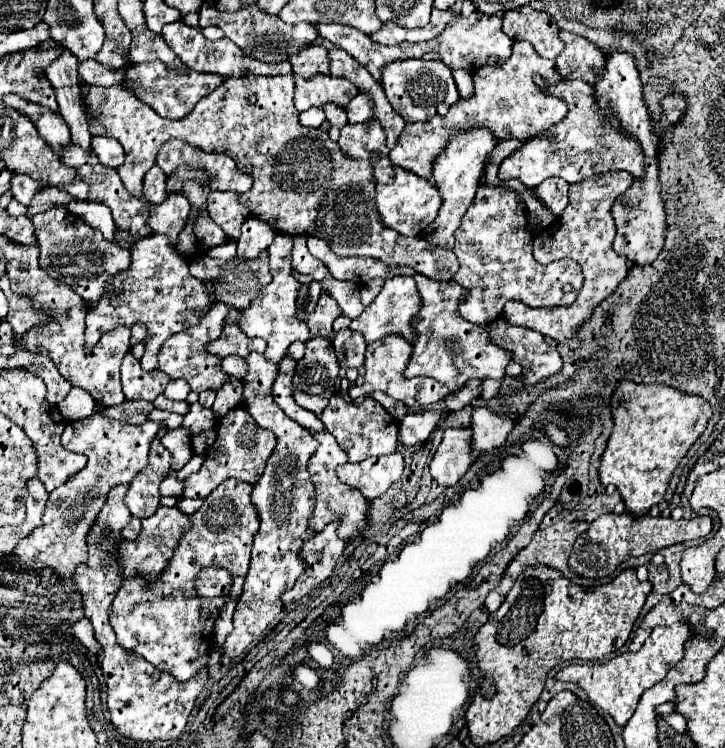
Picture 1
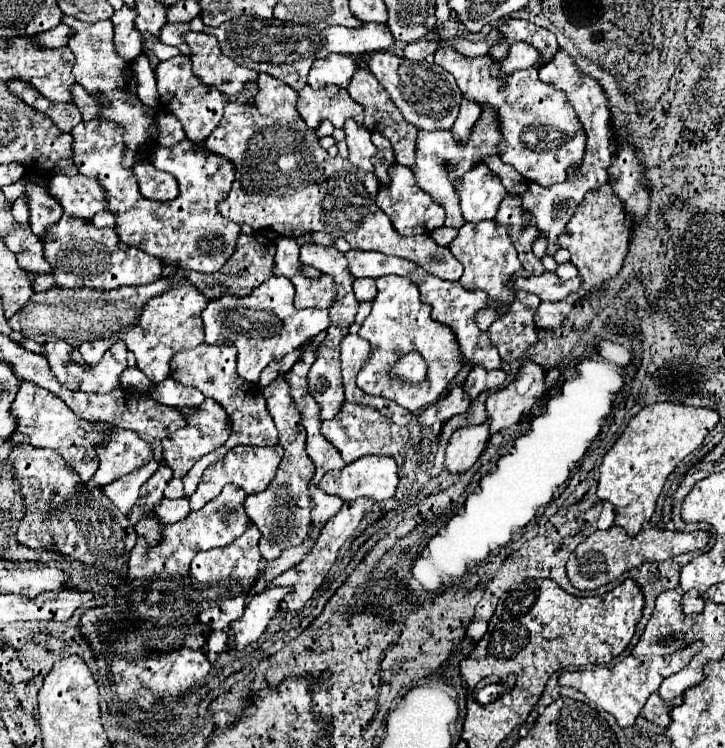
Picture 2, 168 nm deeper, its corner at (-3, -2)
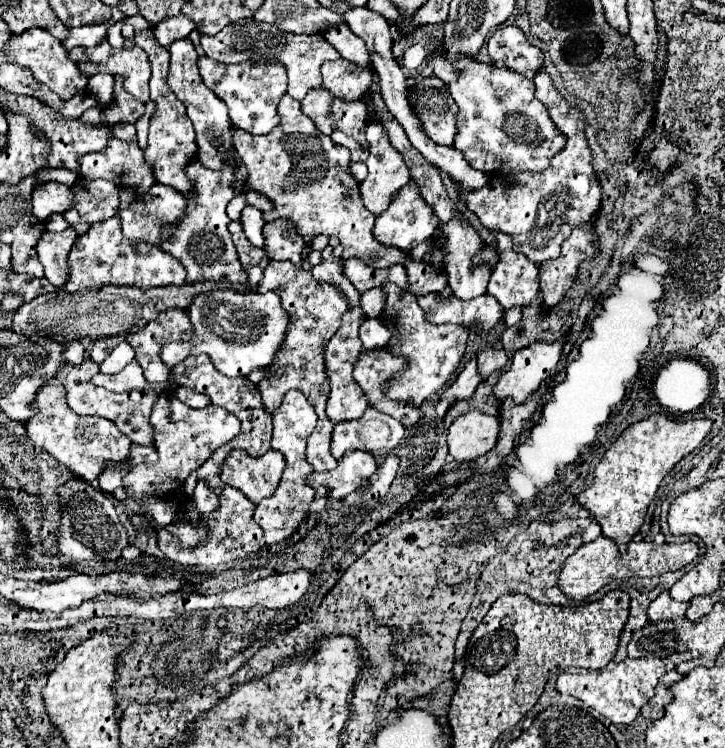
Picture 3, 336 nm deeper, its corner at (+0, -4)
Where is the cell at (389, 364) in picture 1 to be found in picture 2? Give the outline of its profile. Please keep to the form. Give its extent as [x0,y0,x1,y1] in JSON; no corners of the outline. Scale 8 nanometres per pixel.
[390,352,426,384]

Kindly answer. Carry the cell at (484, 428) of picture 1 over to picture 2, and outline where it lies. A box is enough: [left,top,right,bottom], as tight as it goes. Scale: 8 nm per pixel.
[486,360,546,434]

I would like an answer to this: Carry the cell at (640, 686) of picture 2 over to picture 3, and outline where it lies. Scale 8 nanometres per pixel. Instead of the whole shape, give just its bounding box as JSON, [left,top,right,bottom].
[555,658,667,724]

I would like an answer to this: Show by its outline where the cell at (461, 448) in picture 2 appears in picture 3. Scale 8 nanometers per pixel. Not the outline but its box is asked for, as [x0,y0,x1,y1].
[447,410,499,464]

